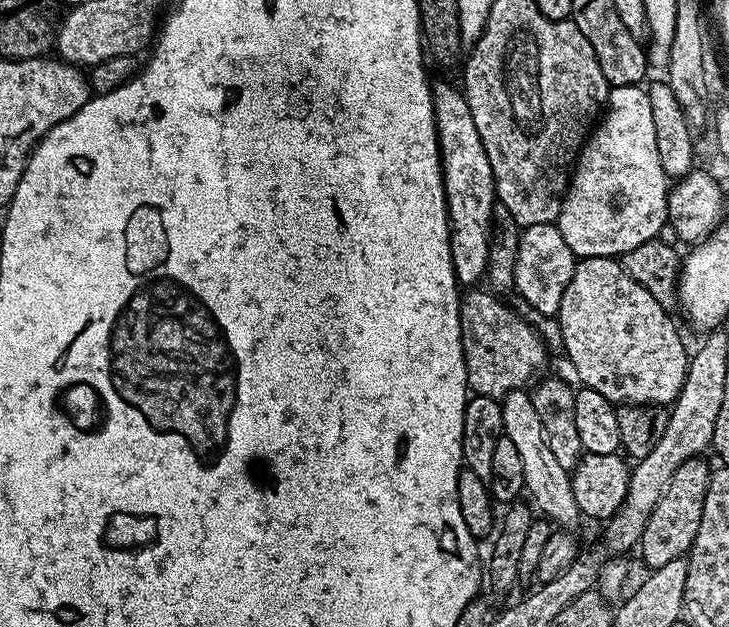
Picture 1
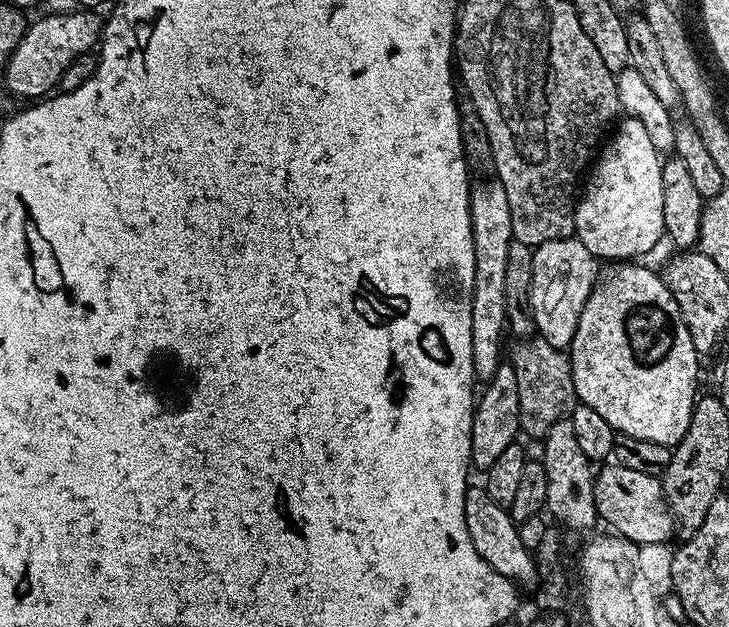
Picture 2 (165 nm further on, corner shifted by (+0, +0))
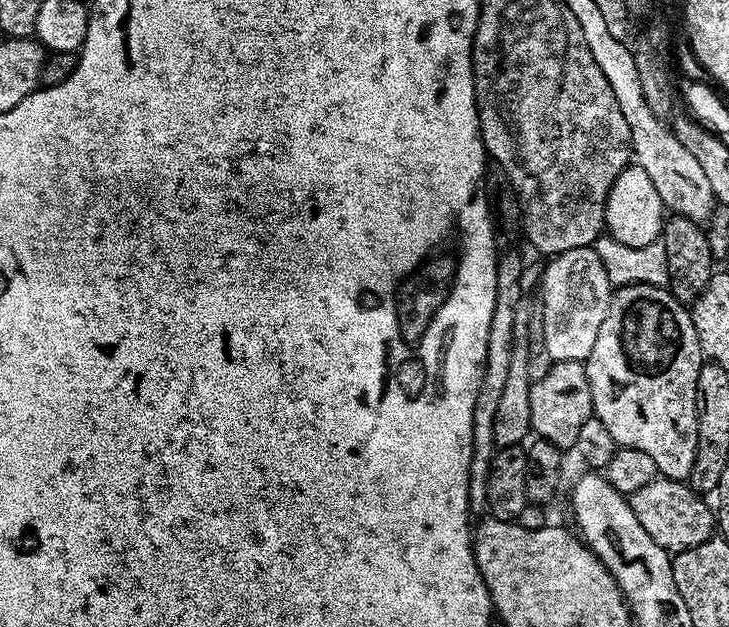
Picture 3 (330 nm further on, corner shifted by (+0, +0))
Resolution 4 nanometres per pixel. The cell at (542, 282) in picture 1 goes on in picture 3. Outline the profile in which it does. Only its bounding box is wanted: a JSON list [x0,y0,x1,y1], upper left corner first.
[538,246,614,362]

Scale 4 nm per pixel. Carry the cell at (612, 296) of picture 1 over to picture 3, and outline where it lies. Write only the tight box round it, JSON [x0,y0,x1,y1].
[584,284,702,481]

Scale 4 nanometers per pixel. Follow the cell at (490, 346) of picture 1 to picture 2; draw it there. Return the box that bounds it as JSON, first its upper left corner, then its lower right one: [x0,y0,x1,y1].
[510,338,577,438]

